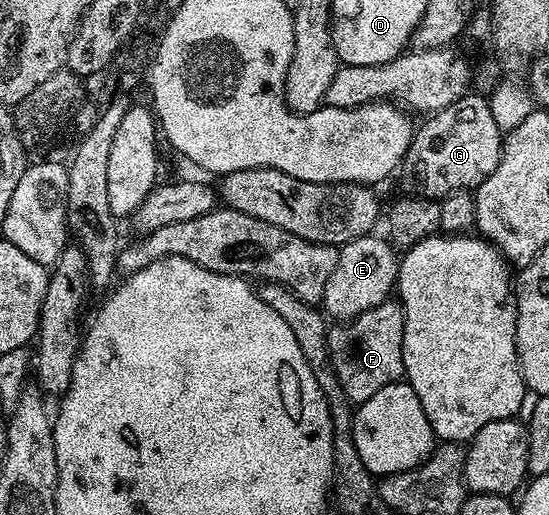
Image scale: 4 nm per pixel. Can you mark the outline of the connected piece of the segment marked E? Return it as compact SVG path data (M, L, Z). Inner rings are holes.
M374 237L357 238L340 247L336 268L332 268L332 276L328 276L328 284L321 300L325 313L331 319L349 320L360 316L368 312L368 308L376 308L395 293L399 255L385 237Z

